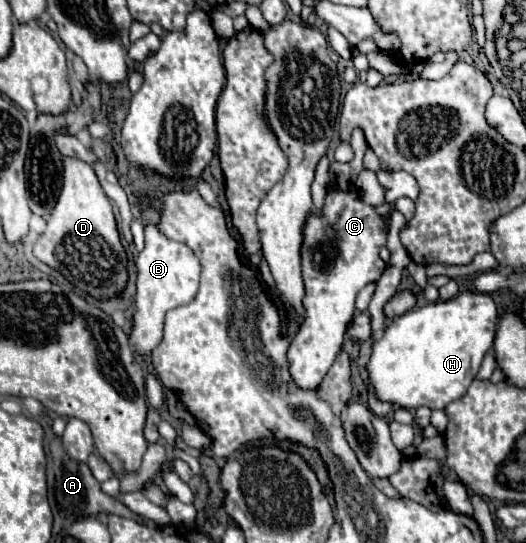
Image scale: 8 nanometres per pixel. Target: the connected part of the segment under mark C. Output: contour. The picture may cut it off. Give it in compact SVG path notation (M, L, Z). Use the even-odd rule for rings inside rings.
M331 188L325 200L323 214L309 214L303 234L303 280L305 280L305 298L303 298L303 324L295 334L287 358L289 372L299 388L315 390L327 370L331 368L341 342L347 330L347 324L355 312L357 292L369 284L377 282L385 270L385 262L379 258L379 248L385 244L383 216L389 214L389 204L371 208L363 204L357 190L335 190Z

